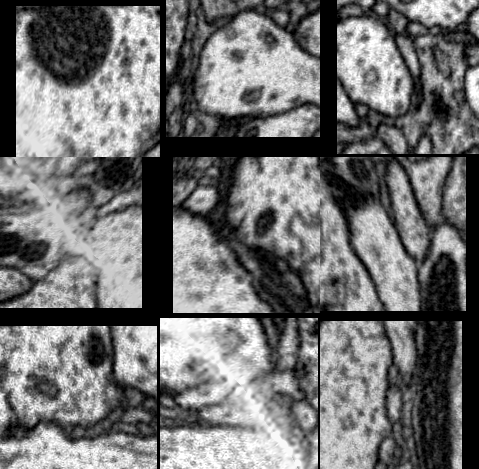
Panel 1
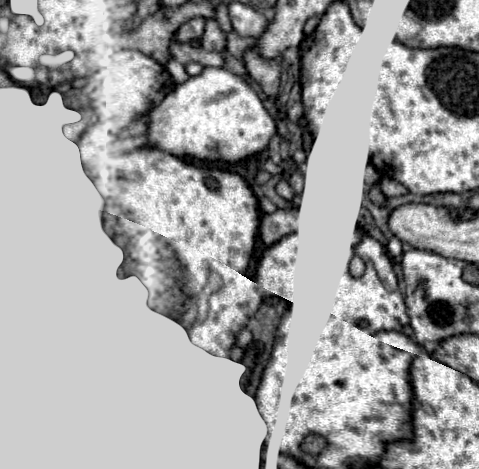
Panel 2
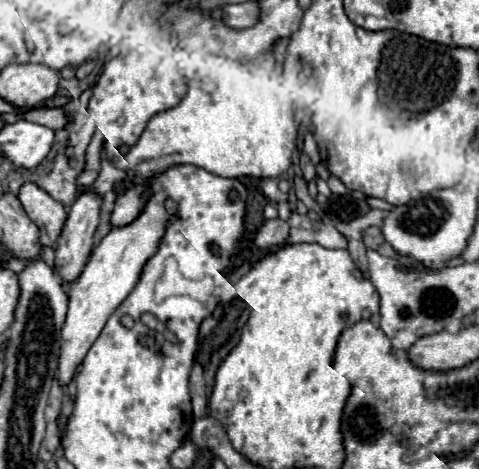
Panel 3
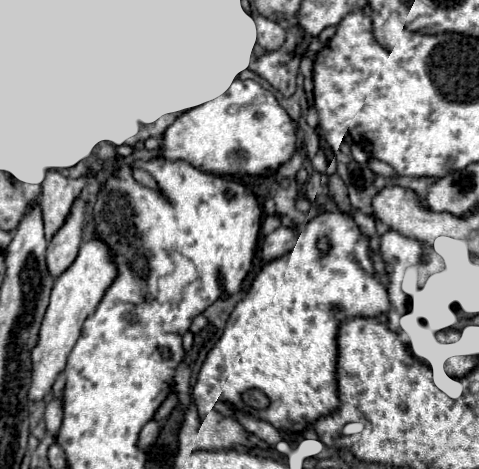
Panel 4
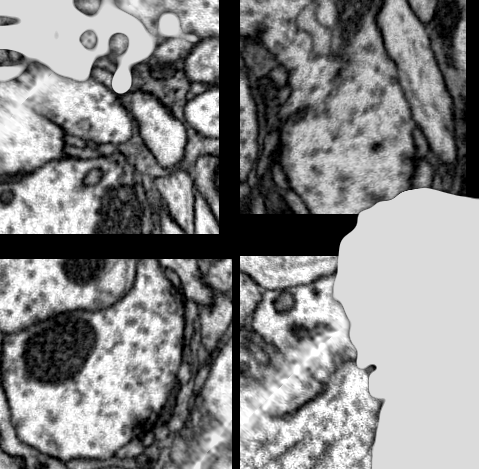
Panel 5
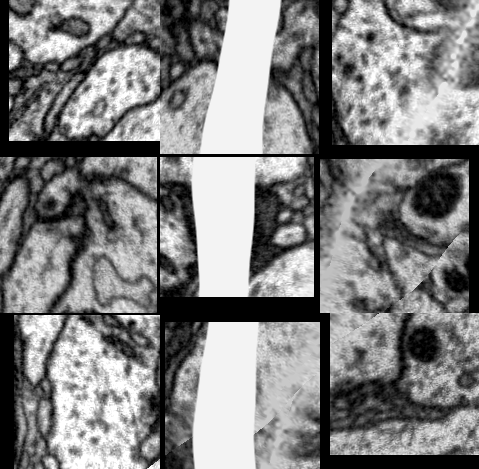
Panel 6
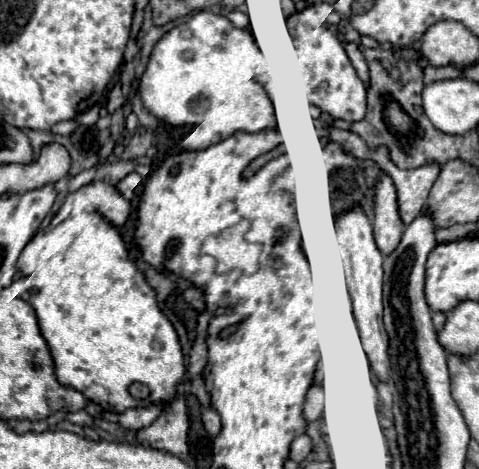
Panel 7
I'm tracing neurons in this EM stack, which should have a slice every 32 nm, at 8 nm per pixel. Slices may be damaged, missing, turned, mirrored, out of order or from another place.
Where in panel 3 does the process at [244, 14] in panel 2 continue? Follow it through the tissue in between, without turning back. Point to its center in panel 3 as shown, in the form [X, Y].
[241, 16]

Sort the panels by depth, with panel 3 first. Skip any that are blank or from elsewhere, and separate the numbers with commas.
3, 6, 1, 7, 4, 5, 2

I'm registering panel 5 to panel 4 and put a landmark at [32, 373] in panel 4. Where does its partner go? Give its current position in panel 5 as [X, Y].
[449, 125]

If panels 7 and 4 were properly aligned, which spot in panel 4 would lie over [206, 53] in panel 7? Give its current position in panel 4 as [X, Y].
[243, 113]

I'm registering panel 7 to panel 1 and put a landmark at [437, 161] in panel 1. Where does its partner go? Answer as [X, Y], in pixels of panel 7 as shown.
[428, 169]

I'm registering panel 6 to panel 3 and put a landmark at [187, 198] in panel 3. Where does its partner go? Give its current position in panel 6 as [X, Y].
[126, 221]

